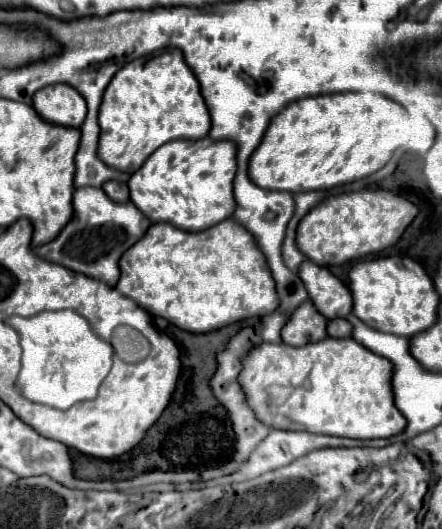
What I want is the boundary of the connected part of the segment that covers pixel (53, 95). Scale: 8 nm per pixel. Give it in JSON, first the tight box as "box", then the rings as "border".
{"box":[34,84,86,128],"border":[[[54,84],[34,94],[36,112],[52,124],[80,128],[86,118],[86,102],[70,84]]]}

